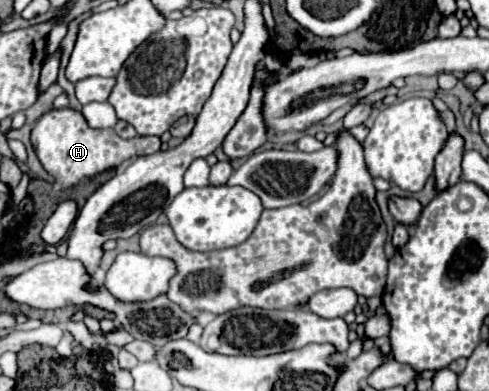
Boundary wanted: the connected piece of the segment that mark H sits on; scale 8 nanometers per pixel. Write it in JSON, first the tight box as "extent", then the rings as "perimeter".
{"extent":[32,107,160,183],"perimeter":[[[66,107],[52,109],[36,121],[32,129],[32,145],[40,163],[56,179],[56,183],[80,183],[96,173],[118,167],[124,159],[160,151],[160,137],[122,139],[114,133],[114,129],[92,129],[80,111]]]}

